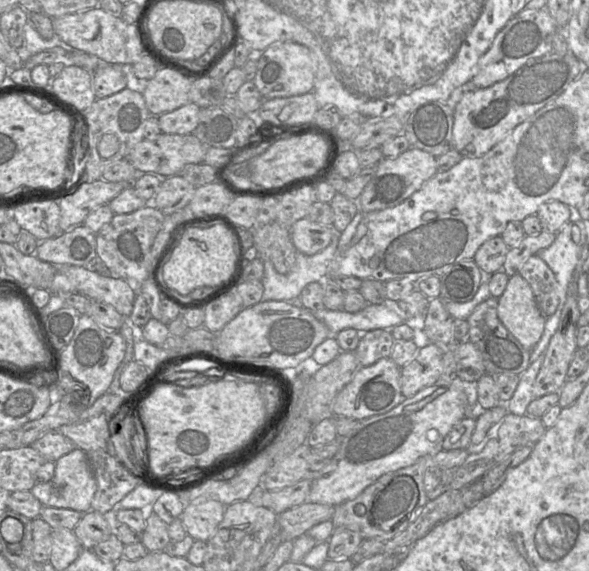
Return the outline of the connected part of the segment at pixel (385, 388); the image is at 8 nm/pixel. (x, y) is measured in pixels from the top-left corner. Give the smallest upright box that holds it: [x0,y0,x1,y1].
[333,357,405,420]

